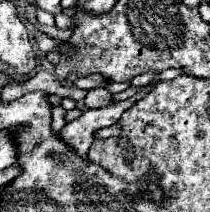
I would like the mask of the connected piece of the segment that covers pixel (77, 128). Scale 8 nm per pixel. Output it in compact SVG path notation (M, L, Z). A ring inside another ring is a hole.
M179 69L165 70L149 82L149 84L144 86L139 93L125 100L125 102L111 104L111 106L103 106L99 110L85 110L77 120L65 124L65 128L59 132L59 138L67 146L71 146L75 150L75 154L79 158L83 158L83 162L89 162L87 150L93 144L93 134L97 130L107 128L107 126L113 126L121 118L121 114L134 103L144 98L157 82L172 80L182 74L182 71Z

